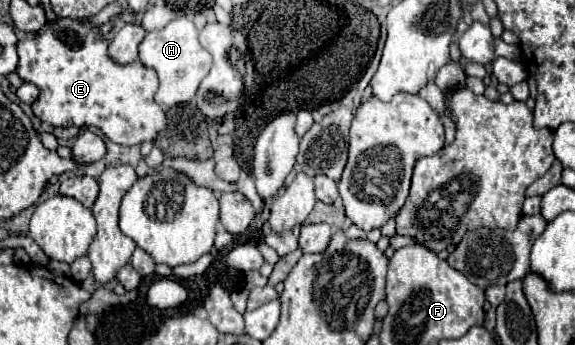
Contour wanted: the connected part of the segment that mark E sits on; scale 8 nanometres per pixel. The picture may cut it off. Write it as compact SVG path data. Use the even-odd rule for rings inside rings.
M57 18L47 22L35 36L17 42L17 74L21 80L31 82L39 88L39 98L31 104L33 114L51 126L77 126L77 128L99 128L103 136L121 146L137 146L147 140L155 140L167 126L165 110L155 102L157 74L141 62L119 64L109 58L109 40L103 38L97 24L81 18Z

